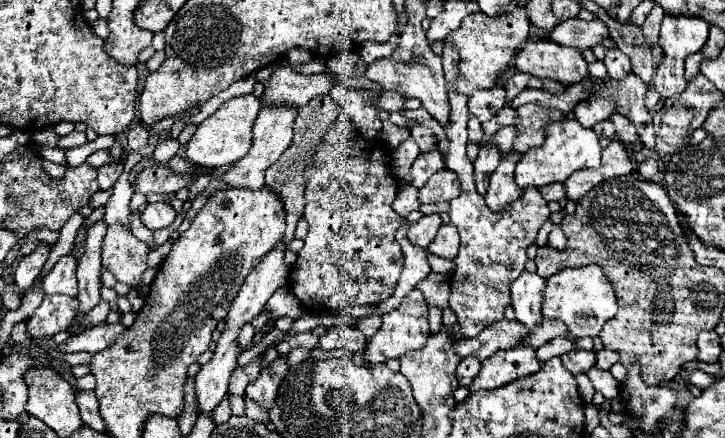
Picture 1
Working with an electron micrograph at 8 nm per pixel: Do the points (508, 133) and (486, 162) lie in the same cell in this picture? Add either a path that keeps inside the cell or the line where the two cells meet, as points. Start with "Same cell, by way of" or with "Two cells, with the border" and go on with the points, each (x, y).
Two cells, with the border (481, 146), (485, 146), (487, 143), (489, 143), (489, 141), (493, 141), (497, 145), (499, 145), (499, 149), (502, 156)

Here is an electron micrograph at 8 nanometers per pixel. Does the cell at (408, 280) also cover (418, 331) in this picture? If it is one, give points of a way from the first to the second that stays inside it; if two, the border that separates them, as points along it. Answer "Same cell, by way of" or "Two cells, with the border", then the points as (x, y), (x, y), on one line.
Two cells, with the border (383, 315), (396, 309), (403, 302), (405, 295), (416, 289)

